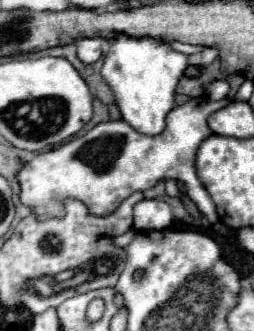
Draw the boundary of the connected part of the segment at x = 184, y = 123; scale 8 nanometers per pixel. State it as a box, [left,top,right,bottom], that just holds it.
[16,98,228,224]

